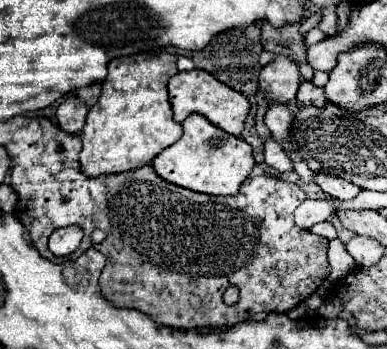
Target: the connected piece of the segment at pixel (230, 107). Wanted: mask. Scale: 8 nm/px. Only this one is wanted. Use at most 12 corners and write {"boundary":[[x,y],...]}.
{"boundary":[[203,69],[169,81],[175,121],[191,113],[241,137],[249,101]]}

